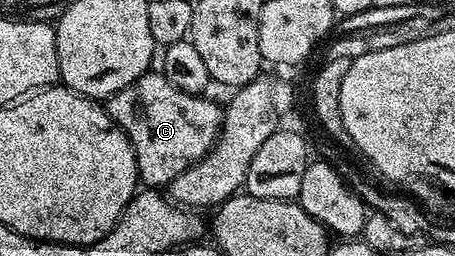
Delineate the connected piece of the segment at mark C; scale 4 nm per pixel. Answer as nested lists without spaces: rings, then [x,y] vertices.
[[[148,70],[117,94],[107,97],[107,113],[129,138],[144,185],[170,185],[177,174],[197,163],[215,145],[223,124],[223,108],[207,98],[181,90],[159,70]]]

